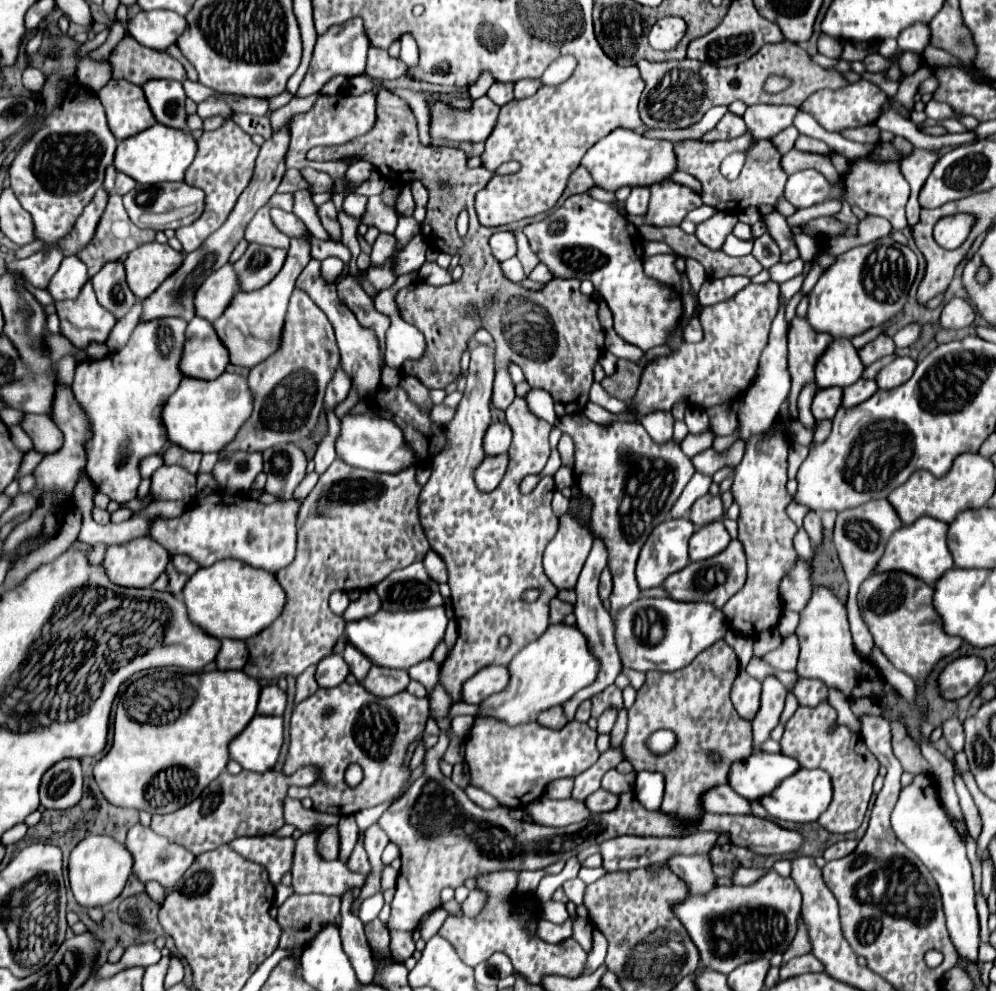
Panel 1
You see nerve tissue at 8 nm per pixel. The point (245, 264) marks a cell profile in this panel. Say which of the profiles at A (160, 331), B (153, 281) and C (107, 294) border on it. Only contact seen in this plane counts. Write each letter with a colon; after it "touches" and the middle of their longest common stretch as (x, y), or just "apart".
A: apart
B: apart
C: apart

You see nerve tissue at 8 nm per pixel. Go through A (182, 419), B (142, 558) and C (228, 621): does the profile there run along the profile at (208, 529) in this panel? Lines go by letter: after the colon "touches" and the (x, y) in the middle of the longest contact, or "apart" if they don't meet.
A: apart
B: touches (161, 545)
C: touches (241, 561)

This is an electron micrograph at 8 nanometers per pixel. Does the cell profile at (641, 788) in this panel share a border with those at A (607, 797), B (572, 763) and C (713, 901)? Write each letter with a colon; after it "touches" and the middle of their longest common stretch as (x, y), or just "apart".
A: apart
B: apart
C: apart

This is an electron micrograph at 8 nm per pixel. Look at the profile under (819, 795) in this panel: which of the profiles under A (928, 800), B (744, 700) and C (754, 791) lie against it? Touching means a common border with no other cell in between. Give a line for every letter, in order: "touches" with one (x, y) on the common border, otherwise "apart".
A: apart
B: apart
C: touches (779, 783)

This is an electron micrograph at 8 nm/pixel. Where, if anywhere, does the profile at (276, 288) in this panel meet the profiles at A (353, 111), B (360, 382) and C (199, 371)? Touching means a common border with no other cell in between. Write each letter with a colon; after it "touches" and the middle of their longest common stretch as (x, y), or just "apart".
A: apart
B: touches (300, 273)
C: touches (220, 341)

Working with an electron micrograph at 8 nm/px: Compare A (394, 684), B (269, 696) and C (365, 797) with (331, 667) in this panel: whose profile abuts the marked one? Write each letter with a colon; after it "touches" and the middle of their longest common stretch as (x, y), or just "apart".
A: apart
B: apart
C: touches (333, 686)

